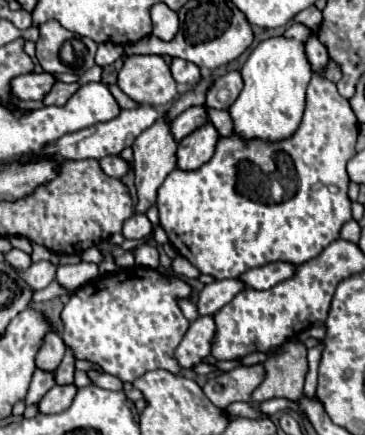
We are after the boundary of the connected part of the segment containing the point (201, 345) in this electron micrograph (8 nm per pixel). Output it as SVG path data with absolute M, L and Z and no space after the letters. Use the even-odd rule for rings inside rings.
M198 317L190 323L186 335L182 337L178 349L174 351L174 359L180 367L190 369L192 365L200 363L204 357L210 355L210 345L214 337L214 319L212 317Z

